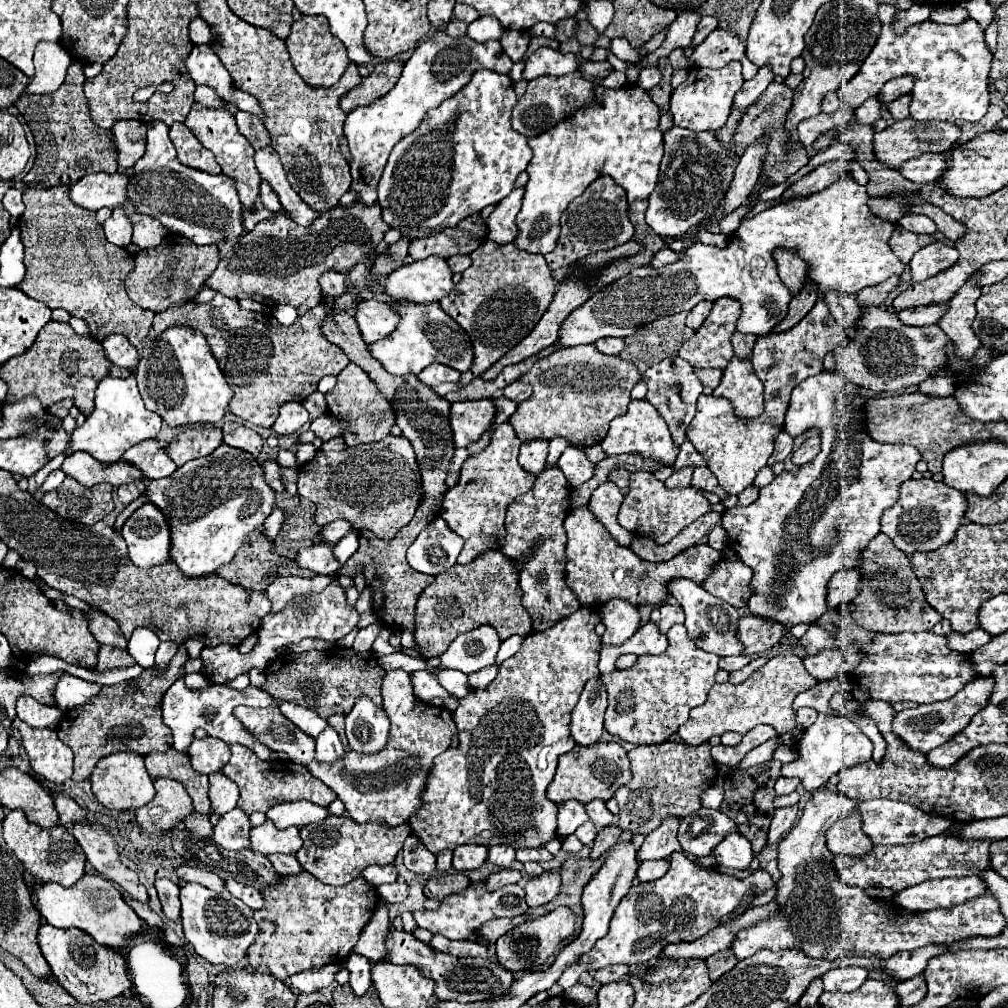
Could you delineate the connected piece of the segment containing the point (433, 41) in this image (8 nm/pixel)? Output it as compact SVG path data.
M435 31L413 51L413 55L403 67L397 85L383 99L377 99L371 105L357 107L351 113L347 113L343 131L351 151L351 189L361 195L361 203L371 205L377 201L377 183L393 145L405 135L409 135L431 107L441 105L445 99L453 97L461 87L465 87L479 67L509 73L511 59L503 51L499 41L477 43L467 35L449 37L445 31Z

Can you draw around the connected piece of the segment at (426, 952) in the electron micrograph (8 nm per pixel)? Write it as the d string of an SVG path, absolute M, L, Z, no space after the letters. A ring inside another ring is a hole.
M391 931L391 937L387 937L387 949L389 949L389 961L395 965L413 965L417 971L435 981L435 995L441 1001L461 1001L461 1003L471 1003L471 1001L487 1001L487 999L497 999L503 995L511 993L511 985L515 977L503 969L499 963L493 963L483 957L455 957L447 953L435 953L431 947L425 943L417 941L413 935L405 931Z

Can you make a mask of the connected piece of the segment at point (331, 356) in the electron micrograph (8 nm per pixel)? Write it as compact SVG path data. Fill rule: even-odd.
M217 293L209 303L183 303L171 305L153 319L155 333L163 333L171 325L189 325L199 329L213 349L213 355L227 375L227 383L233 389L229 411L253 425L271 427L277 419L279 407L289 401L303 401L317 391L317 383L325 375L339 375L349 359L335 345L331 345L319 325L327 309L323 305L313 307L305 315L297 317L293 325L285 327L271 313L255 313L239 307L235 299Z

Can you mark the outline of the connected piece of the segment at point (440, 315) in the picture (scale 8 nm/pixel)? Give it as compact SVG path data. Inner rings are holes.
M395 301L393 309L399 313L401 321L391 335L369 345L371 355L387 369L391 375L419 375L425 367L433 363L449 365L457 371L467 371L471 367L471 341L467 333L441 309L439 301L421 305L411 301Z

